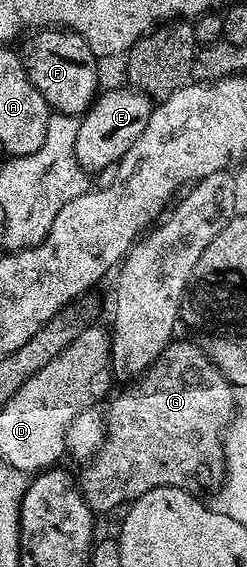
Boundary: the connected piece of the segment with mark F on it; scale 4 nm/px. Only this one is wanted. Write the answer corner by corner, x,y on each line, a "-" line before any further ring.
40,28
19,43
18,53
26,76
30,76
30,84
42,92
55,113
77,116
88,113
101,89
100,70
96,67
97,55
92,53
83,36
63,28

